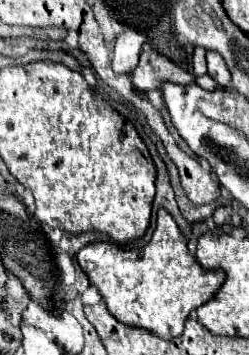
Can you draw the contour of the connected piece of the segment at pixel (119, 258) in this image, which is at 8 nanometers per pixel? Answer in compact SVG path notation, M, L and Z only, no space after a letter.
M159 209L157 229L145 247L127 249L127 247L121 247L111 241L97 241L97 243L89 243L87 247L83 247L77 253L77 261L79 261L81 269L89 275L91 285L95 285L101 291L101 297L103 297L107 309L121 323L145 327L145 329L153 331L155 335L169 337L169 339L179 337L183 333L183 325L185 325L185 319L189 317L189 313L201 305L205 305L219 291L219 285L225 281L223 269L201 269L197 265L197 259L187 249L185 237L181 237L181 229L177 229L177 223L173 221L173 217L169 217L169 213L165 213L165 209Z

